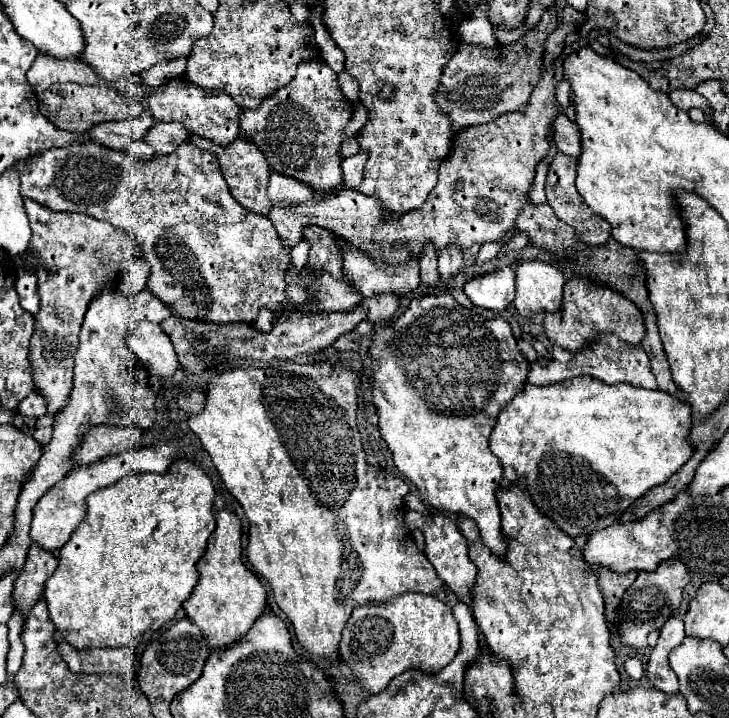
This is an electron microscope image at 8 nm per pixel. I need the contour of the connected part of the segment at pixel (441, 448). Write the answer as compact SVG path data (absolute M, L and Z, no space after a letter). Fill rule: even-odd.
M424 295L424 297L416 297L410 301L408 309L404 313L400 313L390 327L384 327L380 333L376 333L372 337L372 345L370 345L370 355L374 359L374 371L370 373L372 377L372 403L378 409L380 415L380 433L386 439L390 451L392 451L392 459L398 467L398 471L402 475L406 475L420 491L420 497L426 499L434 509L438 511L446 511L450 515L462 515L468 517L472 521L476 521L482 541L492 549L492 553L498 559L504 559L506 555L506 545L508 545L508 537L502 531L502 517L500 517L500 509L498 509L498 497L496 493L502 487L504 481L504 467L500 465L498 457L490 453L490 445L488 445L488 437L492 427L496 425L496 417L498 413L504 409L504 405L524 389L526 385L526 375L528 375L528 361L520 355L518 347L516 347L516 339L512 335L512 329L508 325L508 321L504 321L502 317L496 319L482 319L480 315L476 315L474 311L460 307L452 295Z

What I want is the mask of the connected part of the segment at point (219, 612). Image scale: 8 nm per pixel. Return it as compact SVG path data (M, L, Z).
M224 509L216 513L216 529L214 529L212 537L208 539L206 553L196 563L196 569L198 569L198 575L200 575L198 585L196 585L194 593L184 601L184 611L186 611L188 619L192 619L200 629L204 629L204 635L206 635L212 649L224 647L232 641L238 641L240 637L244 637L244 633L248 633L248 629L254 625L254 621L264 613L266 589L260 583L260 579L256 577L256 573L252 573L242 563L242 521L234 513L224 511Z

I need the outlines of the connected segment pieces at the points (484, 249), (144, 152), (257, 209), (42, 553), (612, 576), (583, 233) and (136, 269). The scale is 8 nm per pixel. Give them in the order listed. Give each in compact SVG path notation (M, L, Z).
M510 231L502 241L496 241L496 243L486 243L486 245L482 245L480 247L480 253L478 253L478 257L476 257L476 265L482 265L482 263L486 263L486 261L490 261L490 259L494 259L498 253L500 253L500 249L506 245L506 241L514 235L516 231Z
M134 141L132 145L126 147L126 151L128 151L130 155L134 155L136 159L138 159L138 157L152 157L152 155L154 155L154 149L150 149L148 145L144 145L144 141Z
M196 135L192 137L192 141L194 141L200 149L206 149L206 151L210 151L210 153L214 153L214 155L218 157L220 167L222 167L222 171L224 171L224 179L226 179L226 183L228 183L228 187L230 187L230 193L234 195L234 199L236 199L240 205L248 207L248 209L254 211L254 213L268 215L268 209L272 209L272 203L268 201L268 195L266 195L268 177L270 177L270 167L268 167L268 163L266 163L264 155L258 151L258 147L256 147L252 141L248 141L248 139L242 137L242 135L240 135L236 141L232 141L230 145L226 145L226 147L218 147L218 145L214 145L212 141L208 141L208 139L204 139L204 137L196 137Z
M30 545L28 561L24 563L20 577L16 579L12 593L24 615L42 597L44 583L56 571L56 565L58 559L54 557L54 553L48 553L48 549L40 549L40 545Z
M600 567L598 571L598 587L604 595L604 603L606 603L606 617L614 617L614 609L620 603L620 597L624 595L624 591L634 583L636 579L636 571L628 571L628 573L614 573L608 567Z
M556 153L550 167L548 167L548 175L546 175L546 199L550 203L550 207L554 209L556 217L564 223L568 223L574 231L576 237L580 237L580 241L584 241L584 245L604 245L604 241L610 239L610 225L608 221L604 221L604 217L596 217L592 213L592 209L588 209L588 205L584 205L578 189L576 189L576 165L578 159L572 157L564 157L564 153Z
M134 261L134 265L124 265L120 289L124 289L126 295L140 293L146 287L148 271L150 271L150 267L144 261Z

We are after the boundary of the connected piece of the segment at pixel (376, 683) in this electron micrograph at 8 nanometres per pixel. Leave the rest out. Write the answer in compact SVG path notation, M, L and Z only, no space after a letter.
M406 593L384 603L356 607L352 617L348 619L348 625L342 631L340 657L344 663L348 663L348 667L352 669L352 677L356 677L356 681L364 683L370 693L380 693L384 687L388 687L388 683L396 675L408 669L422 669L424 673L432 673L436 669L446 667L458 653L458 647L460 647L460 633L456 619L452 615L452 607L434 595Z

